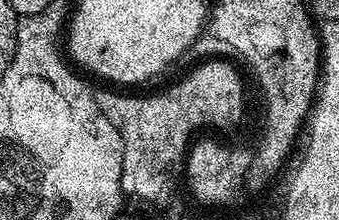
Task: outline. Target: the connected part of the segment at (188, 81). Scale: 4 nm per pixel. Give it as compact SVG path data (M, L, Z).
M206 62L198 66L187 78L179 80L175 86L167 88L163 94L146 94L141 98L138 94L117 94L117 89L98 90L94 99L108 116L110 123L120 132L122 141L122 192L123 195L139 198L142 202L166 202L174 185L180 182L184 163L197 130L211 126L214 130L230 130L242 118L246 110L246 94L242 91L242 78L226 62Z

